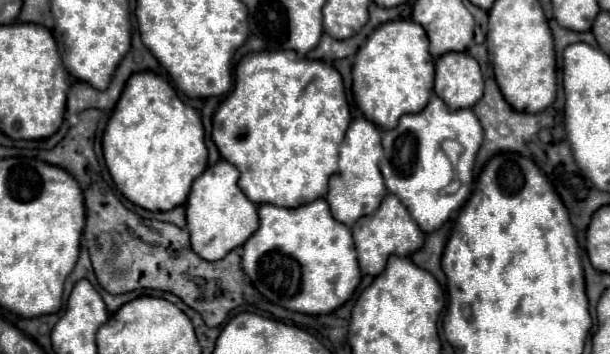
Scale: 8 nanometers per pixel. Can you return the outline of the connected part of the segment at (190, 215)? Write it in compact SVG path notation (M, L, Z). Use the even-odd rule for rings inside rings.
M221 159L213 167L207 167L197 181L193 181L193 189L189 193L185 213L187 213L187 231L191 237L193 251L205 261L219 261L235 247L241 247L259 225L257 205L251 203L237 185L239 173L237 169Z

